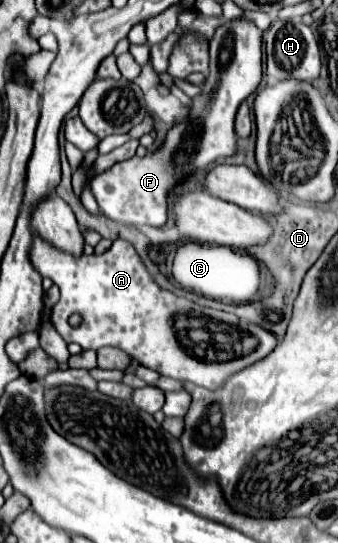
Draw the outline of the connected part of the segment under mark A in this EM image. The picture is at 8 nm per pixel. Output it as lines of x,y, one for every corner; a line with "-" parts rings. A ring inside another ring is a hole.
35,235
31,247
31,261
35,263
35,269
43,277
49,277
61,289
61,297
51,309
51,325
67,343
79,343
83,349
93,349
93,351
101,347
117,347
125,351
131,359
135,359
139,365
145,365
157,371
159,375
173,377
179,381
189,381
205,389
219,389
227,377
267,357
269,351
277,345
273,333
257,325
241,327
235,323
225,323
223,317
215,319
213,313
189,313
189,309
193,309
193,305
189,305
189,299
177,297
175,293
159,287
157,281
149,275
147,267
143,265
137,249
127,241
121,239
113,241
113,245
101,255
93,253
75,259
69,257
67,253
51,249
49,243
41,241
-
73,313
83,315
83,325
79,327
69,325
67,319

